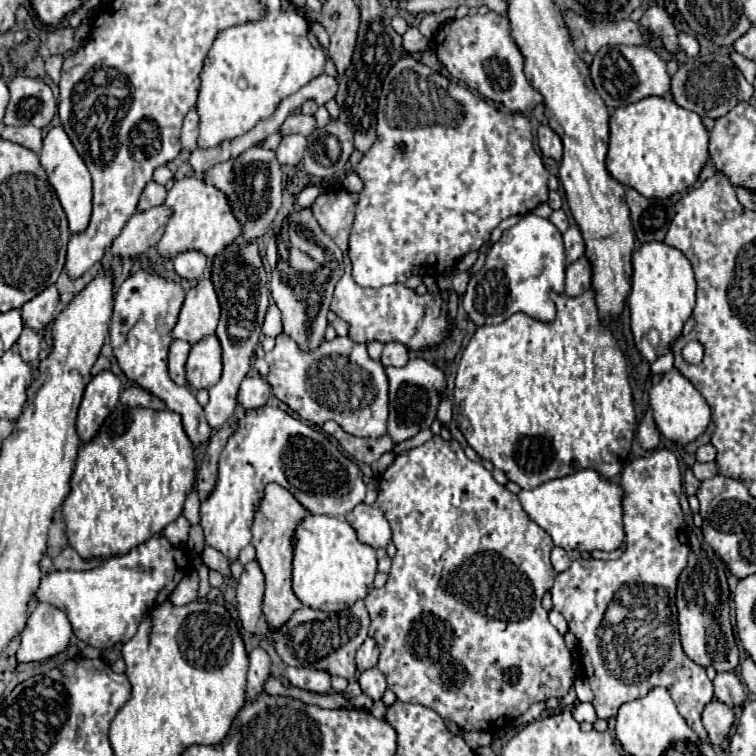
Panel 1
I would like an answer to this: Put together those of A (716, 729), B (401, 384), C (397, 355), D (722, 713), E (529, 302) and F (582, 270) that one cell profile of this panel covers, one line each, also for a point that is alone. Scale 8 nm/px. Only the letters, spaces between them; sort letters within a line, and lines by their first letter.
A D
B
C
E
F

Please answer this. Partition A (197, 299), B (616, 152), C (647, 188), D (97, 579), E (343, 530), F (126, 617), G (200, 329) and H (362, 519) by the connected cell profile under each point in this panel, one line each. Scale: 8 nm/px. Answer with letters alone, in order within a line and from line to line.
A G
B C
D F
E
H

